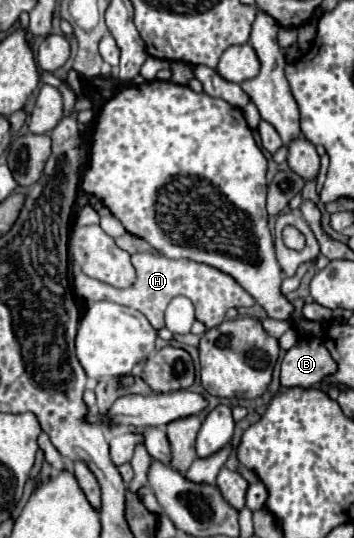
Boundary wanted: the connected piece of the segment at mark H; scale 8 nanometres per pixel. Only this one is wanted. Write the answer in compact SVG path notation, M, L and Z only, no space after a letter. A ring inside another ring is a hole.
M134 253L132 265L136 270L137 278L134 285L130 285L128 289L116 289L116 287L106 285L98 279L86 277L84 273L78 273L74 277L74 289L80 297L90 299L90 301L102 301L104 299L104 301L114 301L114 303L138 309L146 315L146 319L156 330L164 327L164 309L170 303L170 299L174 299L176 295L184 295L194 303L196 321L204 323L206 329L220 325L230 307L238 309L238 307L254 305L254 299L230 275L218 271L216 267L204 265L204 263L196 263L196 261L190 261L190 259L168 259L168 257L160 254Z

